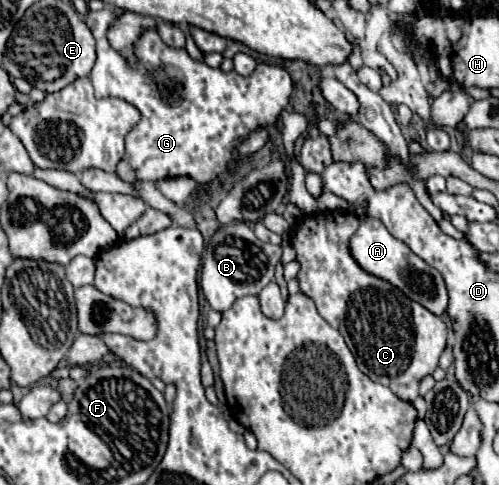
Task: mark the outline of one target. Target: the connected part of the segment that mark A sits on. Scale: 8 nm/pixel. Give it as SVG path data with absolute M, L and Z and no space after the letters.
M364 216L360 220L360 228L352 236L350 248L352 248L352 256L356 258L356 262L366 272L370 272L370 274L374 274L378 278L388 280L390 284L394 284L396 288L400 288L408 298L412 298L414 302L418 302L424 308L428 308L432 314L436 314L436 316L446 314L448 290L446 290L442 274L438 270L434 270L432 266L428 266L420 256L416 256L404 242L400 242L398 238L394 238L386 230L386 226L382 222L378 222L378 218Z

